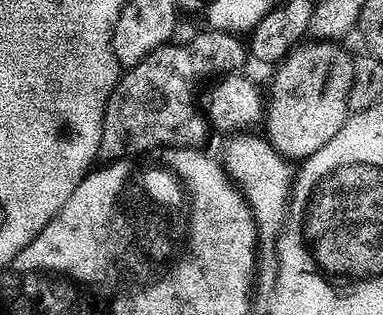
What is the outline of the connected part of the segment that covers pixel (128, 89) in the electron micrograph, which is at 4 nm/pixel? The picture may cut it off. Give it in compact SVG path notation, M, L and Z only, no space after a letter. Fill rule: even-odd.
M207 32L198 34L189 45L169 43L158 47L116 82L104 108L98 154L101 162L119 161L147 149L203 146L210 125L201 106L196 106L196 88L203 81L231 74L244 57L246 61L246 49L239 36Z

